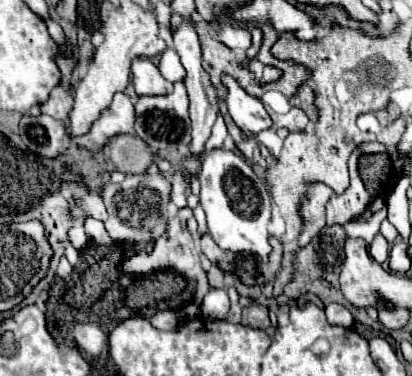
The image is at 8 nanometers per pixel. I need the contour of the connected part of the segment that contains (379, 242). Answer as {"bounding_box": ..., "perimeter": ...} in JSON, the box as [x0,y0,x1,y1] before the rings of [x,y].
{"bounding_box":[369,232,389,264],"perimeter":[[[381,232],[373,238],[369,250],[371,250],[371,256],[373,256],[379,264],[383,264],[383,262],[387,260],[387,256],[389,256],[389,246],[387,246],[387,240],[383,238]]]}

